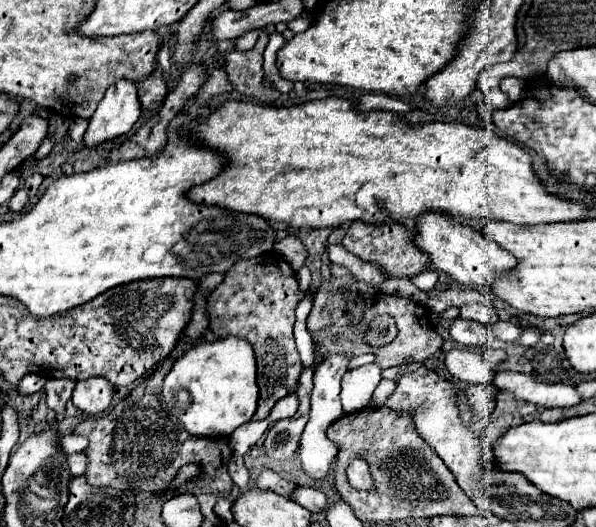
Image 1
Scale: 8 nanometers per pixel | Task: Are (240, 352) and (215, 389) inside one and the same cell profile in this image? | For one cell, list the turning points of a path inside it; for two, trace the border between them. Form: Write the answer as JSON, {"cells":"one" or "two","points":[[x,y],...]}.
{"cells":"one","points":[[215,383]]}

